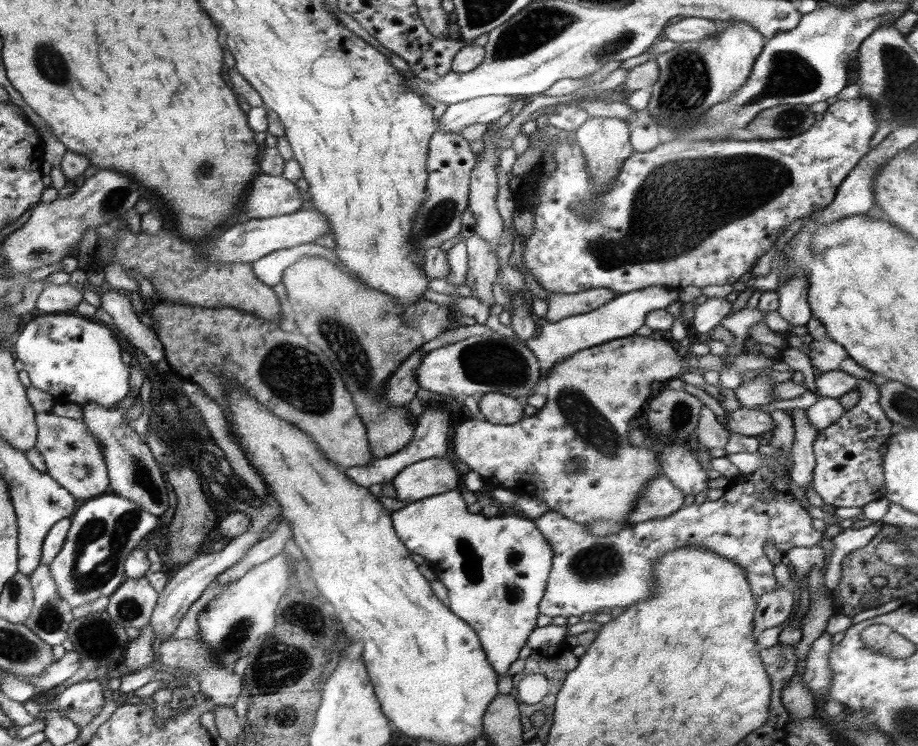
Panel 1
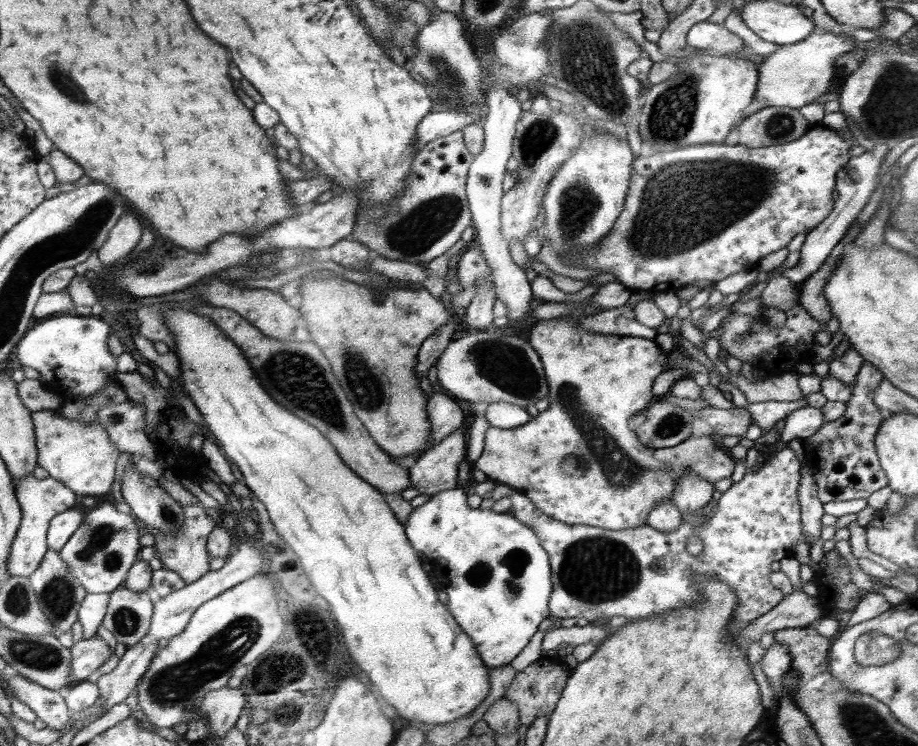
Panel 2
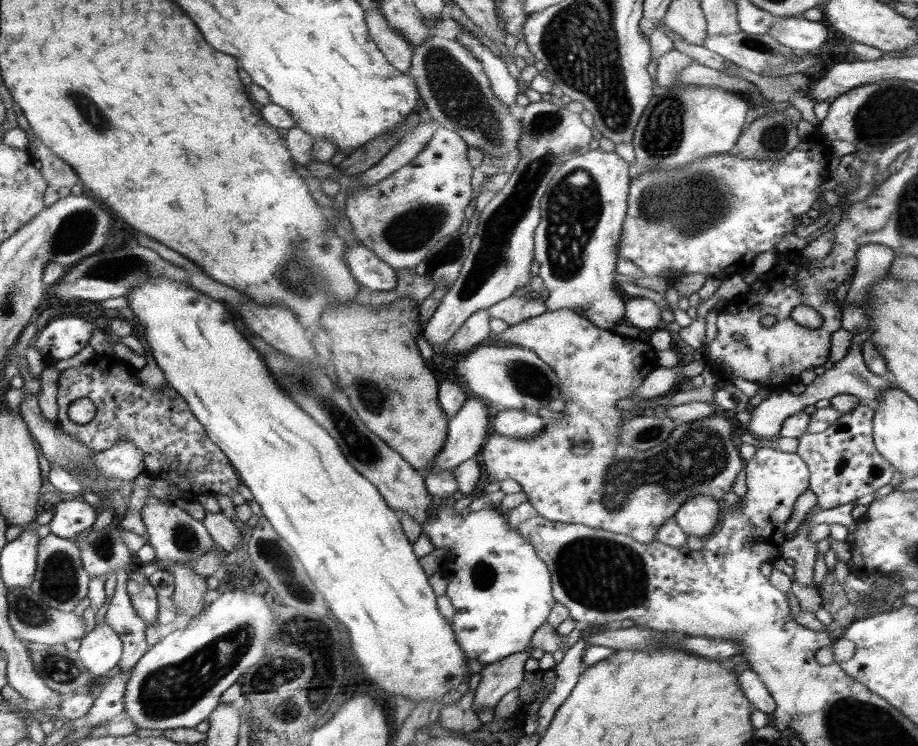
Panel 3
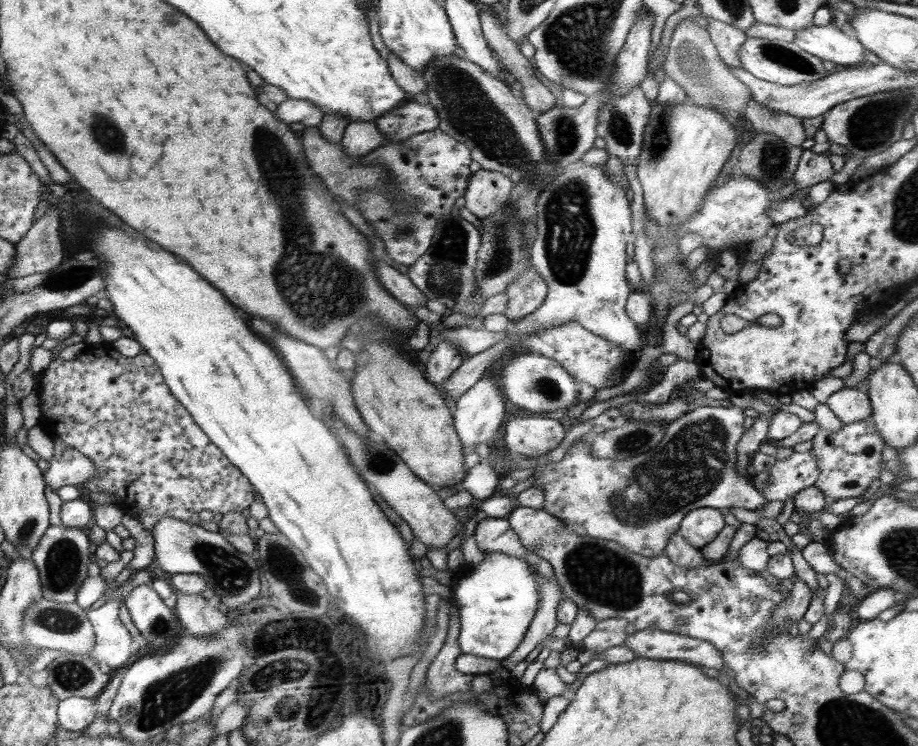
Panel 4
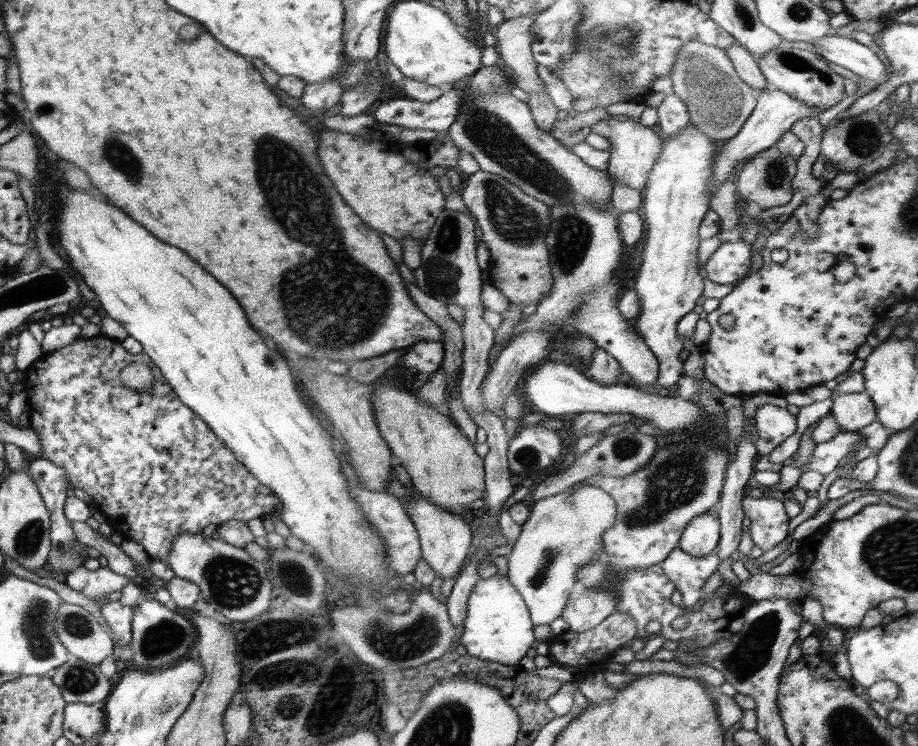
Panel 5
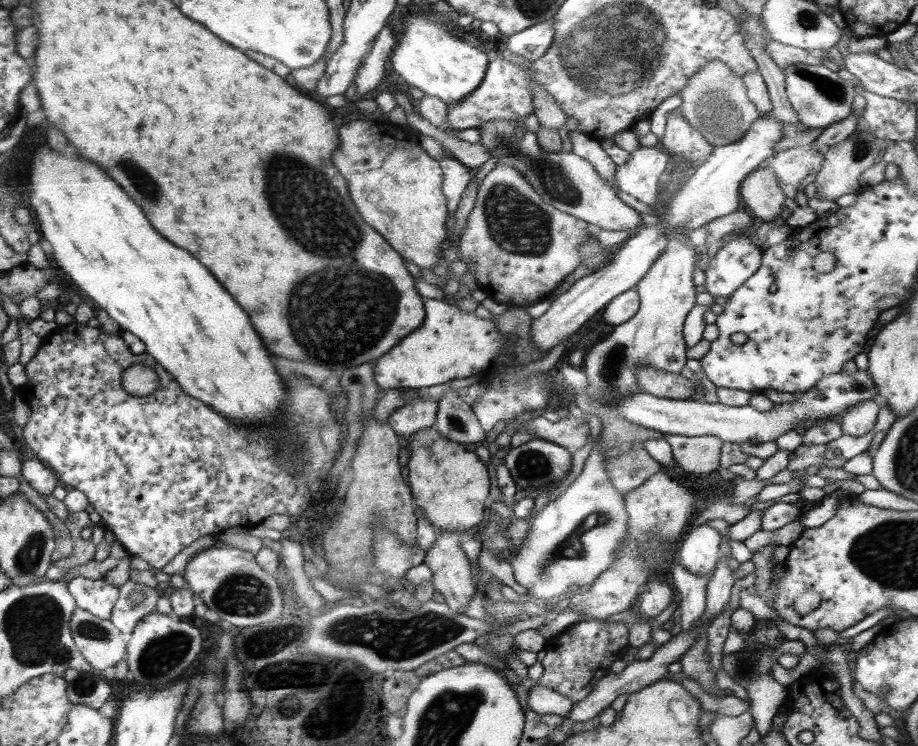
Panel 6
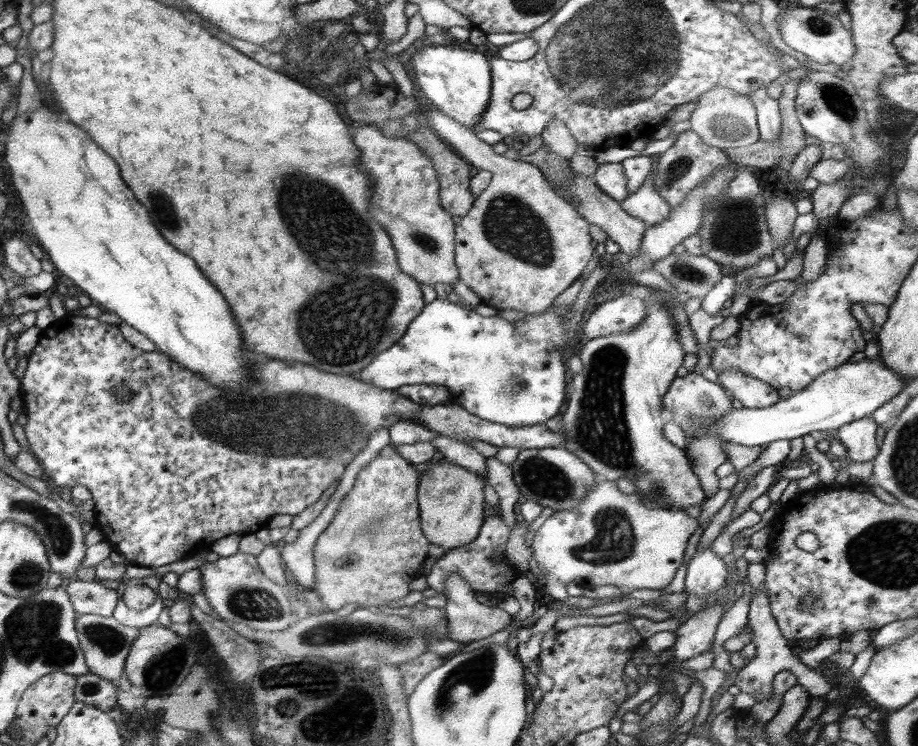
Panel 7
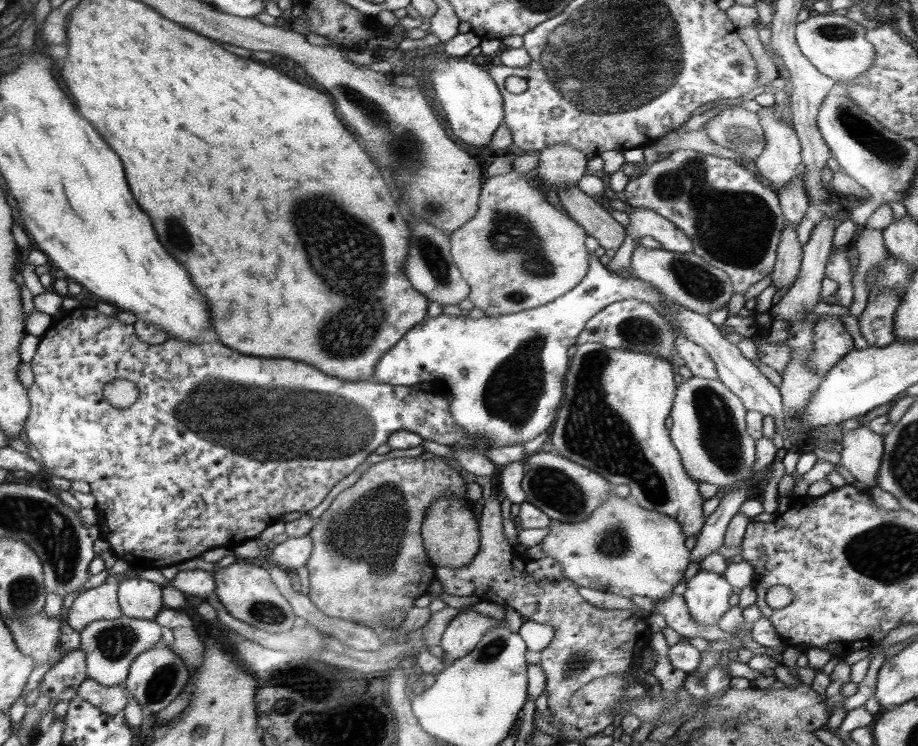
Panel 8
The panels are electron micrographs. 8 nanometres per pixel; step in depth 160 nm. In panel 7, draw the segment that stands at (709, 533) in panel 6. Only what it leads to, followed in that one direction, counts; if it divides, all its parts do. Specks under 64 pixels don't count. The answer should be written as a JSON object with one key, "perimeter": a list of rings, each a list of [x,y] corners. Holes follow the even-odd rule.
{"perimeter":[[[698,544],[686,571],[685,591],[698,598],[706,598],[726,584],[726,563],[712,551],[711,545]]]}

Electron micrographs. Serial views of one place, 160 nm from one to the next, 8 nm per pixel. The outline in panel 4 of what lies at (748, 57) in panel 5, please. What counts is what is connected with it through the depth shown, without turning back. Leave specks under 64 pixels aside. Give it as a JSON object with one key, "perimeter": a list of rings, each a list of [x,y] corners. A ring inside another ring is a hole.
{"perimeter":[[[707,19],[709,22],[707,31],[718,52],[718,56],[728,66],[742,67],[741,59],[738,58],[738,51],[740,51],[738,47],[742,47],[742,44],[748,38],[747,34],[721,20]]]}

